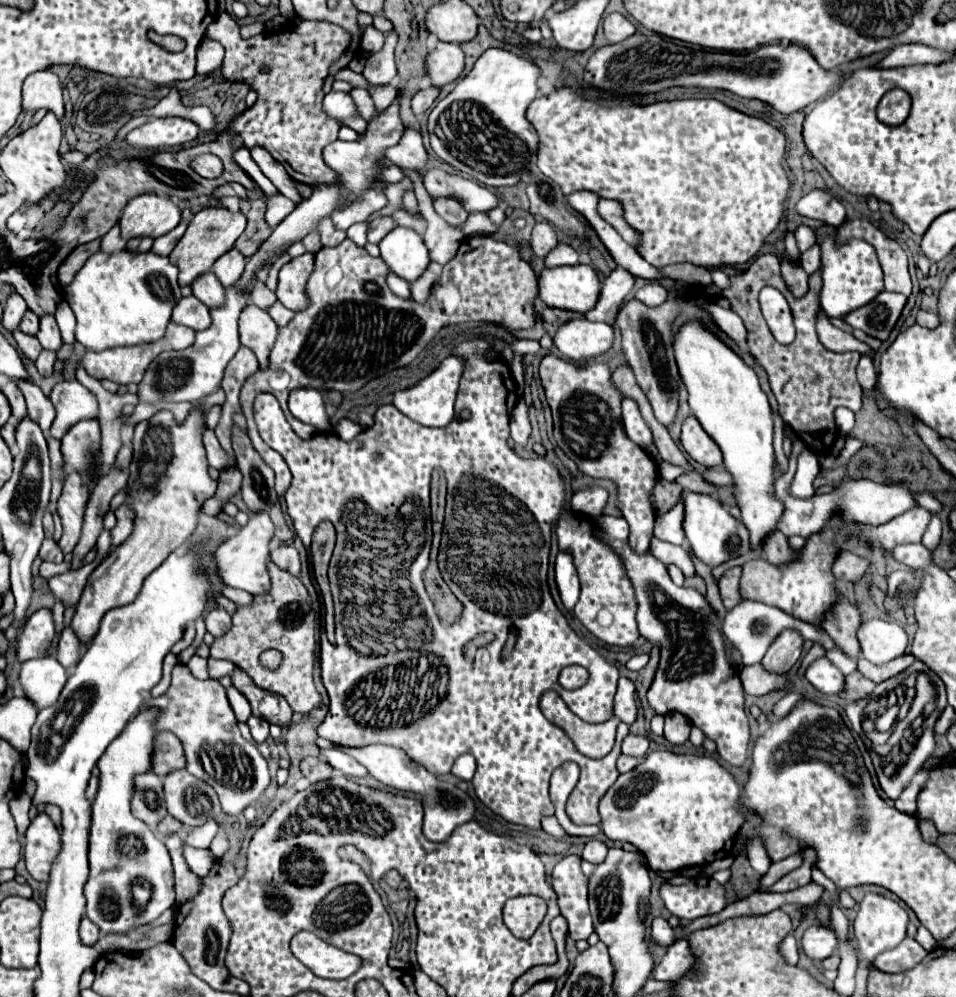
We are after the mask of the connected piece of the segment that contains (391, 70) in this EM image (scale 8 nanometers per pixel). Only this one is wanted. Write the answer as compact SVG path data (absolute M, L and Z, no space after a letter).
M391 30L385 38L385 46L379 52L375 52L367 58L363 76L371 84L391 84L391 82L395 82L395 76L397 76L397 68L395 68L395 60L393 60L395 44L397 44L397 32Z

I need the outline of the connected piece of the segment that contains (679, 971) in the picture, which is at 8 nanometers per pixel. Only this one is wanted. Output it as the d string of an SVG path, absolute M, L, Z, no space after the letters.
M677 940L667 948L667 954L653 970L655 980L679 980L693 970L693 954L689 952L689 940Z

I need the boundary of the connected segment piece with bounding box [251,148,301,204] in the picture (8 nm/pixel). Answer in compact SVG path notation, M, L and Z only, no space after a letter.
M253 148L251 150L251 158L257 162L257 166L261 168L261 172L279 188L279 192L287 198L291 198L295 204L301 202L301 196L295 188L295 180L285 172L285 168L281 168L281 164L277 164L271 154L263 148Z

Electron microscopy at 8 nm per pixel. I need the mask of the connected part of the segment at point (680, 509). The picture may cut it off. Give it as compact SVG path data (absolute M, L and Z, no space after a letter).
M683 498L677 500L677 504L667 512L657 516L655 520L655 536L665 542L683 542L683 516L685 516L685 504Z

